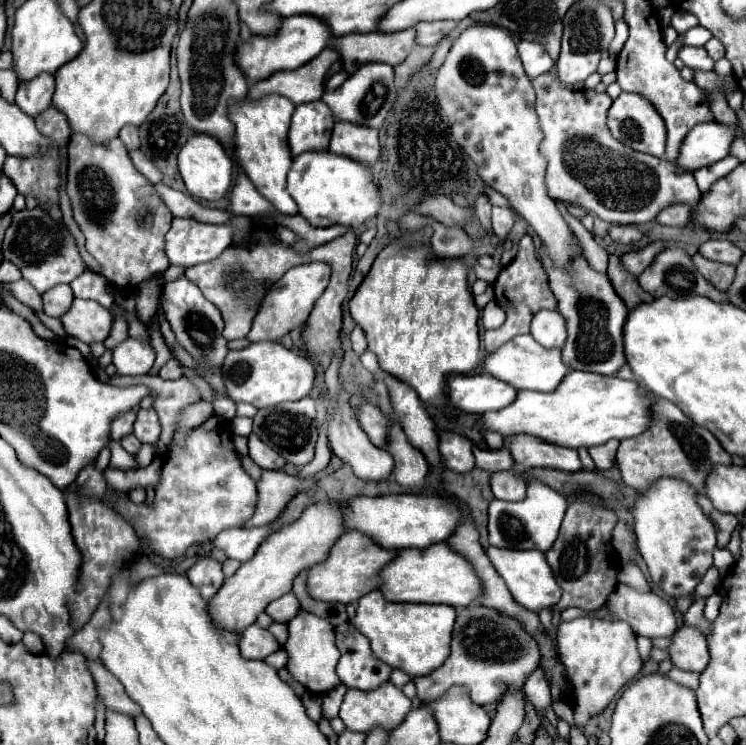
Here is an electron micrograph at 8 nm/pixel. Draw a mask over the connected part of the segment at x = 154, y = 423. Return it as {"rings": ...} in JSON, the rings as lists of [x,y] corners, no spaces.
{"rings":[[[144,409],[138,411],[138,419],[134,423],[134,435],[142,441],[142,443],[156,443],[158,435],[160,435],[160,421],[158,415],[154,413],[154,409]]]}

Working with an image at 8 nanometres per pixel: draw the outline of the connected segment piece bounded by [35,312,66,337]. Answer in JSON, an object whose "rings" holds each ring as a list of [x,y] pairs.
{"rings":[[[35,312],[36,316],[48,327],[50,330],[54,331],[58,336],[65,336],[65,330],[59,318],[52,318],[45,315],[43,312]]]}

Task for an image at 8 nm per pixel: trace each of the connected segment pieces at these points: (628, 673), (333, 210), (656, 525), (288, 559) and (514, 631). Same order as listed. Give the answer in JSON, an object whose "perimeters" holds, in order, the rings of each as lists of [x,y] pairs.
{"perimeters":[[[[590,615],[558,625],[558,653],[574,689],[574,719],[578,727],[584,727],[592,715],[602,713],[622,685],[634,679],[642,667],[636,635],[628,623],[606,621]]],[[[308,151],[298,155],[288,171],[288,193],[298,203],[300,215],[314,227],[374,227],[382,207],[382,191],[372,177],[372,169],[332,151]]],[[[660,479],[654,483],[656,487],[646,495],[640,495],[634,505],[634,531],[636,531],[636,545],[642,553],[644,563],[648,565],[652,583],[658,585],[670,597],[688,597],[694,593],[696,585],[702,581],[706,571],[712,567],[712,551],[716,547],[716,529],[714,523],[700,511],[696,503],[696,491],[680,481],[680,479]]],[[[316,503],[310,505],[298,521],[286,525],[278,533],[270,535],[256,551],[256,555],[242,563],[238,571],[224,581],[220,591],[208,601],[208,615],[220,631],[242,633],[250,627],[256,617],[266,609],[266,605],[292,589],[294,577],[314,563],[328,557],[332,543],[344,533],[344,523],[340,515],[340,505]]],[[[468,605],[458,609],[450,657],[442,667],[432,671],[430,675],[414,679],[416,695],[424,703],[428,703],[428,699],[440,699],[440,695],[446,695],[452,687],[458,685],[466,687],[470,699],[478,705],[496,703],[510,685],[522,689],[524,679],[534,669],[538,669],[538,665],[538,645],[516,619],[508,619],[506,615],[500,615],[498,611],[482,605]]]]}

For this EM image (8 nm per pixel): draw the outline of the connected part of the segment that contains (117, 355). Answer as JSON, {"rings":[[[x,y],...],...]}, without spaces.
{"rings":[[[130,335],[118,343],[112,353],[118,375],[144,375],[156,361],[156,351],[150,345],[150,339],[136,339]]]}

